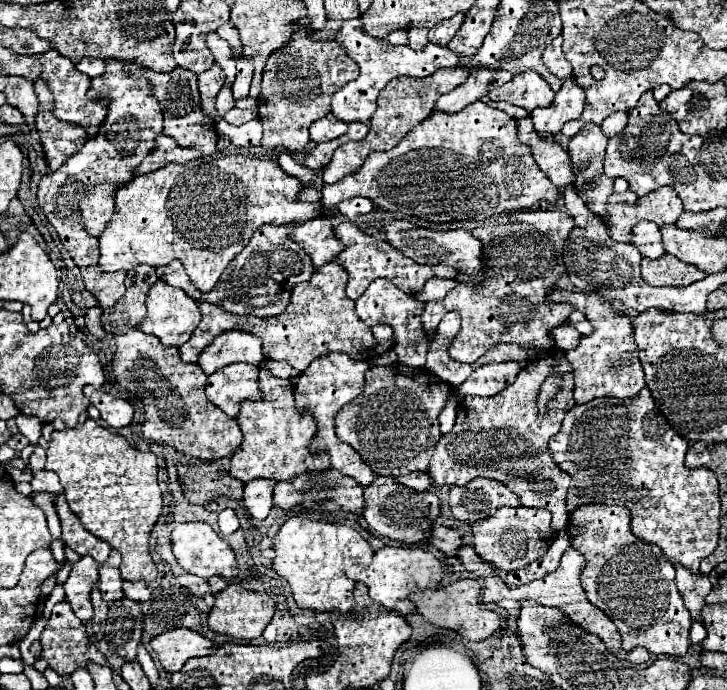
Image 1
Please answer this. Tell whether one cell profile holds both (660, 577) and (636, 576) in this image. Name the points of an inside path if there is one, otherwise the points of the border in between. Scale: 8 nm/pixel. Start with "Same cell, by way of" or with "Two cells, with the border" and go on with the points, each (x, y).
Same cell, by way of (648, 576)

